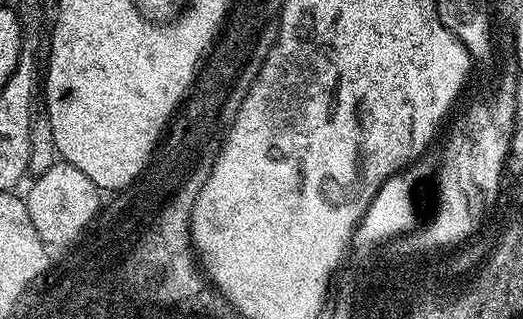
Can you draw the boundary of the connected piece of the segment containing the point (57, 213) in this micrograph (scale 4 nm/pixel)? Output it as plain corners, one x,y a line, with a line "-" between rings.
57,159
50,170
39,173
33,180
36,181
28,188
26,203
30,222
34,222
34,230
38,230
38,238
45,246
55,249
63,244
72,244
84,231
89,231
101,211
102,192
94,182
90,182
90,178
86,178
86,174
82,174
82,170

